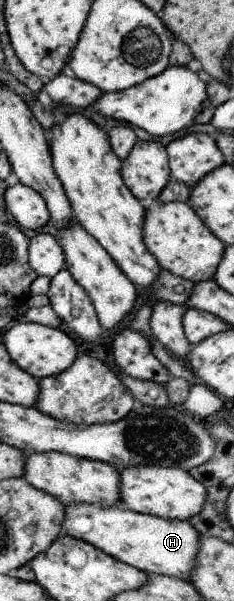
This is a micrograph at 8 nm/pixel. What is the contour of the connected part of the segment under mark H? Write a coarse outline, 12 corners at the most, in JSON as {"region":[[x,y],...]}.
{"region":[[67,505],[67,535],[151,575],[189,581],[190,521]]}

